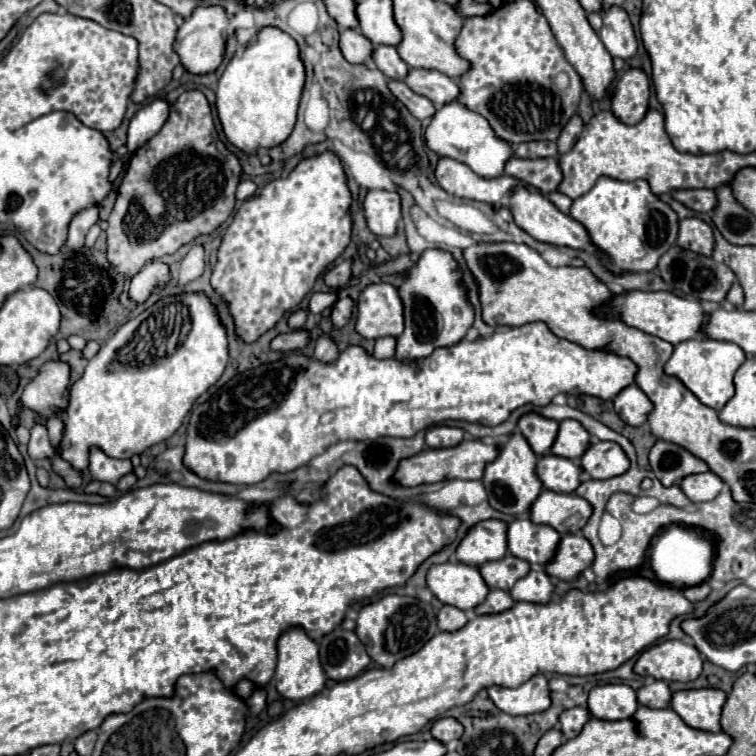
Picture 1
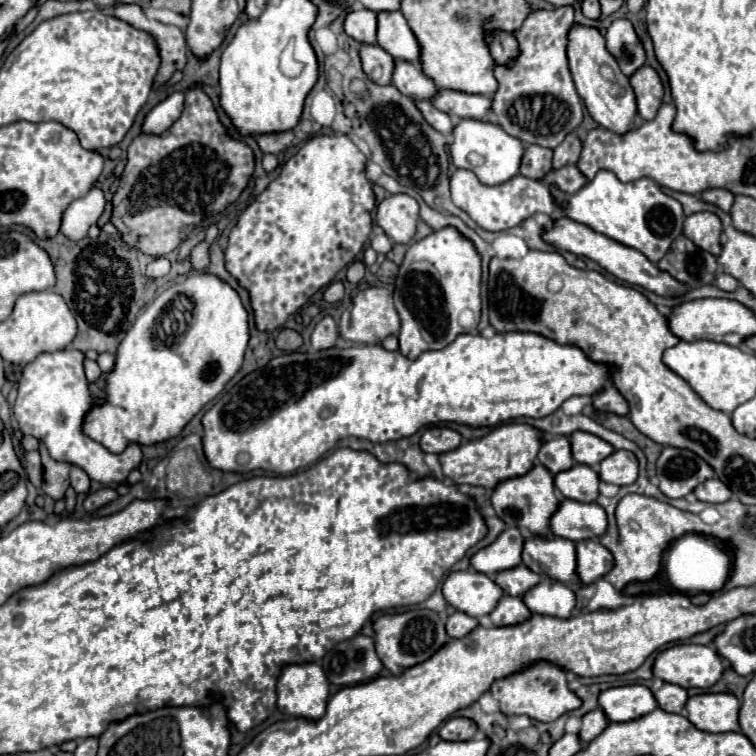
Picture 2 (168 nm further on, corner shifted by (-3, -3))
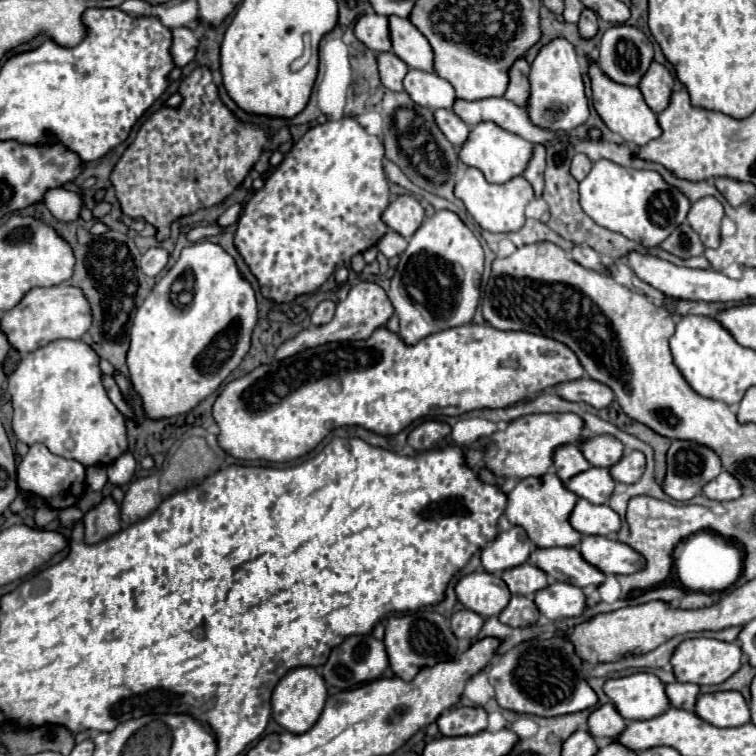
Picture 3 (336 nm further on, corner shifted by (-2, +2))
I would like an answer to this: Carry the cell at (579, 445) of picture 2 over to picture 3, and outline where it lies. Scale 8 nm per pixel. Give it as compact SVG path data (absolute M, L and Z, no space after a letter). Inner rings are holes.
M589 436L583 442L579 442L579 450L589 460L591 466L613 466L625 452L625 446L613 438L613 436Z

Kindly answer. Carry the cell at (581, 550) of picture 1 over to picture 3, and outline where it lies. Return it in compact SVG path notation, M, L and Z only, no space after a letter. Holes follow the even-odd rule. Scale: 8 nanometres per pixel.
M583 536L577 548L581 556L603 574L633 574L645 566L641 554L607 536Z

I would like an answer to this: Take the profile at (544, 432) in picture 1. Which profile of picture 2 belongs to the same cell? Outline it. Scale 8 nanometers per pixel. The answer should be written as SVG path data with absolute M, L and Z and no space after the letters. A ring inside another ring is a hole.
M558 437L544 441L544 445L538 451L538 461L550 469L552 475L558 475L562 471L568 471L570 467L576 465L572 451L570 451L570 441L568 437Z

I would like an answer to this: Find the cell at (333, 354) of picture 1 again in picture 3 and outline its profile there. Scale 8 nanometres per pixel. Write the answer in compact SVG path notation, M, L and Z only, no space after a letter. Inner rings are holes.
M325 300L325 302L321 302L321 304L315 308L315 312L313 312L313 316L311 316L311 324L313 324L313 326L327 324L327 322L331 322L333 316L335 316L335 302Z

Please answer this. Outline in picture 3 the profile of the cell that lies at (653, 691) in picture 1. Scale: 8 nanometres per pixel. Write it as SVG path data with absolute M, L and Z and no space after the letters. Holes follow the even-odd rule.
M673 682L665 686L665 694L669 698L669 704L675 708L685 708L685 704L689 704L689 710L693 710L695 706L695 698L699 694L699 686L697 684L681 684L681 682Z

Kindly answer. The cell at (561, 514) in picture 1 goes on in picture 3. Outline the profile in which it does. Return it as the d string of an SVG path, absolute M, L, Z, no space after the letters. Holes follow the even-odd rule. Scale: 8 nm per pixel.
M579 498L571 512L571 526L579 530L579 534L609 536L621 528L621 520L607 504L591 504Z

